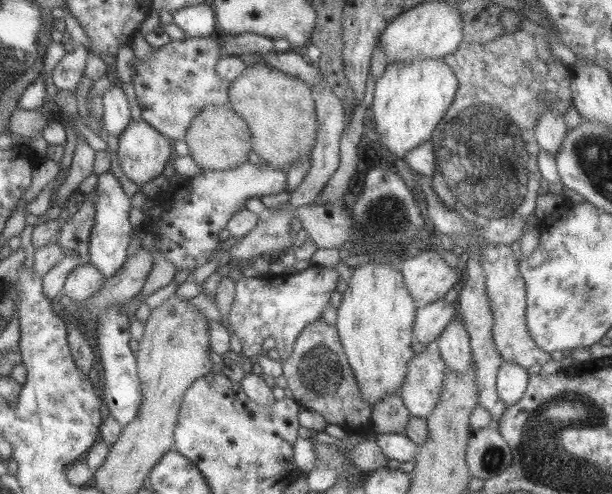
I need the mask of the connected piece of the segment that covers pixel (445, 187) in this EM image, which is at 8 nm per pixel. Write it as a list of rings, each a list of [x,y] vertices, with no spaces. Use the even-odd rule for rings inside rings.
[[[527,18],[520,22],[520,29],[514,33],[504,32],[504,35],[497,36],[484,44],[462,41],[452,54],[447,54],[442,59],[457,78],[457,89],[452,104],[429,138],[436,159],[435,172],[429,185],[445,208],[455,212],[466,227],[472,227],[476,231],[476,238],[472,238],[464,254],[463,269],[466,270],[466,274],[465,280],[459,283],[456,313],[460,315],[469,336],[474,373],[476,373],[474,382],[478,393],[478,405],[490,413],[489,426],[497,429],[505,404],[497,395],[495,379],[498,367],[503,361],[491,337],[492,317],[478,253],[486,245],[509,246],[512,242],[519,241],[522,228],[527,228],[526,219],[532,216],[534,200],[537,194],[541,193],[538,184],[541,174],[537,167],[537,154],[540,148],[535,139],[535,126],[545,105],[539,101],[537,94],[542,91],[554,93],[557,100],[551,103],[552,109],[560,111],[563,115],[573,104],[569,89],[571,70],[570,66],[556,63],[549,53],[546,28],[534,24]]]

